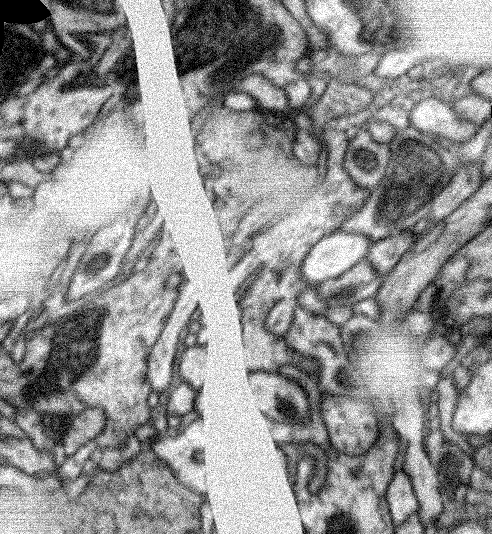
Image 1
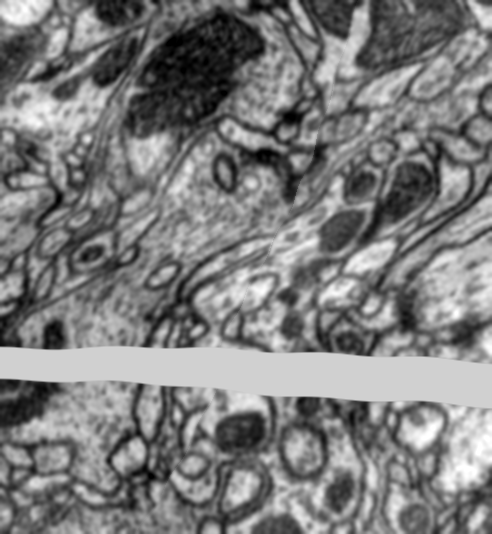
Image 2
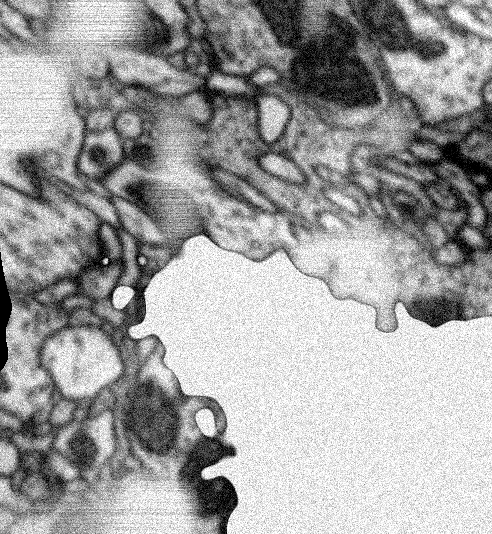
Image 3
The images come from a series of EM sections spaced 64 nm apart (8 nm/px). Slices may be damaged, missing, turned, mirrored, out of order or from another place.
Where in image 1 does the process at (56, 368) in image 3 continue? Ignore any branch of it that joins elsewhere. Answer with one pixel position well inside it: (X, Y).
(480, 355)

